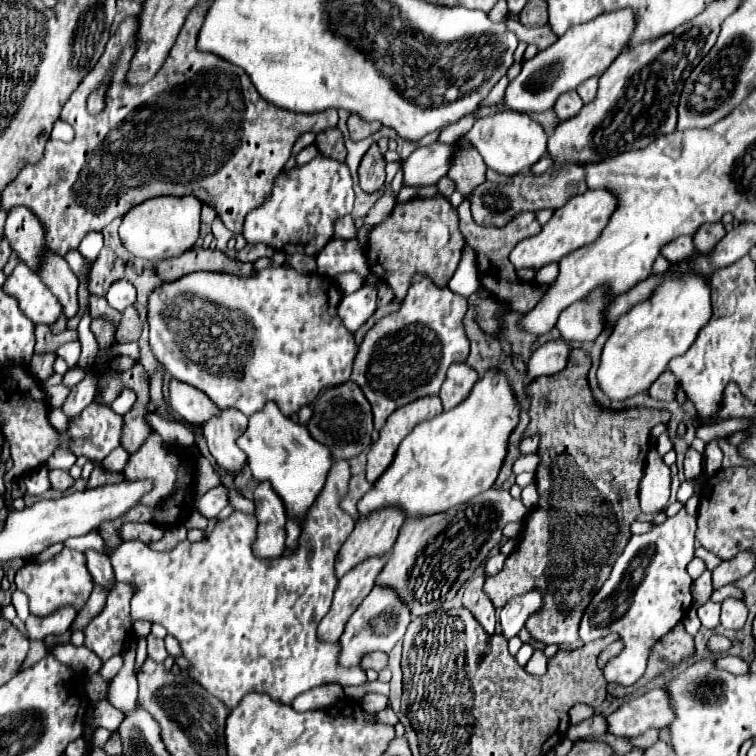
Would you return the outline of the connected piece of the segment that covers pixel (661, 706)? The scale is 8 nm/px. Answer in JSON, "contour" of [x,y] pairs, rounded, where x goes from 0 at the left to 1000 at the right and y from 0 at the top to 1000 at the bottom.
{"contour":[[[873,909],[839,922],[804,948],[804,967],[820,975],[844,975],[857,964],[876,964],[892,954],[886,917]]]}

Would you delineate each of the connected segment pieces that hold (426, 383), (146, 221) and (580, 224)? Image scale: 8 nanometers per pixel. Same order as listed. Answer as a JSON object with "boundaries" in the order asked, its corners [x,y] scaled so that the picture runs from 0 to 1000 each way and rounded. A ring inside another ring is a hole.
{"boundaries":[[[[558,369],[542,380],[529,411],[508,419],[484,440],[463,501],[489,530],[497,567],[505,567],[524,541],[556,525],[579,522],[593,485],[616,478],[622,454],[611,433],[614,414],[616,393]]],[[[220,258],[196,263],[193,269],[175,274],[164,284],[159,298],[159,319],[177,340],[185,343],[214,345],[235,340],[246,329],[251,329],[265,311],[265,279],[267,279],[267,266],[262,266],[257,258],[243,258],[243,261]]],[[[796,250],[775,253],[772,258],[759,258],[751,263],[746,274],[733,279],[730,290],[717,300],[717,306],[706,313],[690,316],[673,336],[673,344],[681,356],[706,356],[714,358],[725,348],[738,348],[746,337],[757,335],[759,329],[783,321],[796,303],[802,300],[810,279],[815,276],[815,263]]]]}

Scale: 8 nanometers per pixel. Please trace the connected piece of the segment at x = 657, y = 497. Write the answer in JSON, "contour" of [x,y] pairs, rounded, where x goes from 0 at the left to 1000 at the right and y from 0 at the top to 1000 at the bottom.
{"contour":[[[868,594],[857,599],[852,634],[847,642],[847,668],[849,679],[873,679],[881,673],[886,660],[886,620],[870,604]]]}

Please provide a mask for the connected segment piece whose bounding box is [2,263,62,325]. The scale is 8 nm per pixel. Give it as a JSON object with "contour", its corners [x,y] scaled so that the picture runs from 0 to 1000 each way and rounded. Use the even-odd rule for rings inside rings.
{"contour":[[[24,348],[19,353],[19,358],[8,366],[3,385],[24,398],[26,411],[45,430],[66,430],[82,411],[82,403],[69,390],[69,385],[53,372],[53,366],[40,353],[34,353],[34,348]]]}

